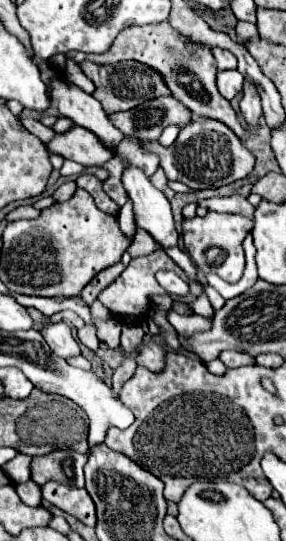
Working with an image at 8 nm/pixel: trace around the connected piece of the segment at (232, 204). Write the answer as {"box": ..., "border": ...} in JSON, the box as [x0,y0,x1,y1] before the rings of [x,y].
{"box":[199,196,255,220],"border":[[[227,196],[227,198],[209,198],[209,200],[201,200],[199,206],[205,206],[207,210],[215,210],[215,212],[233,212],[233,214],[241,214],[249,220],[253,220],[253,212],[255,206],[243,198],[243,196]]]}

